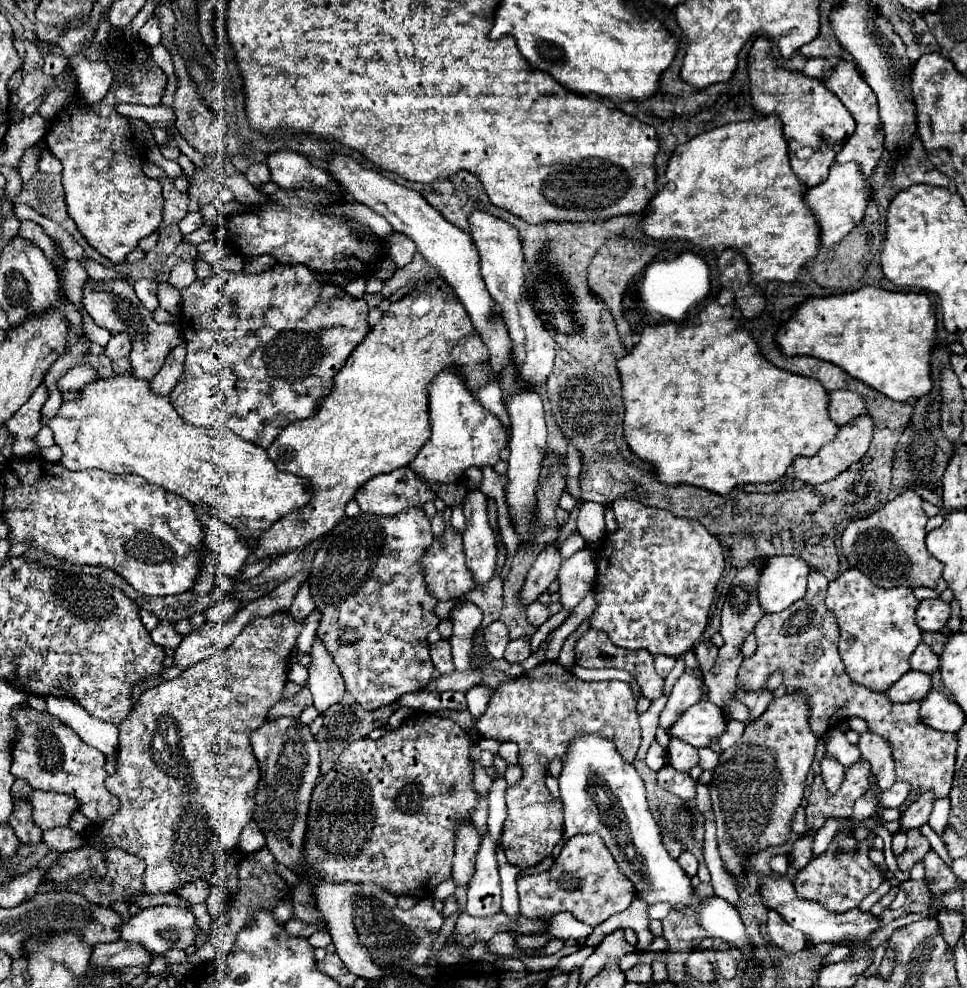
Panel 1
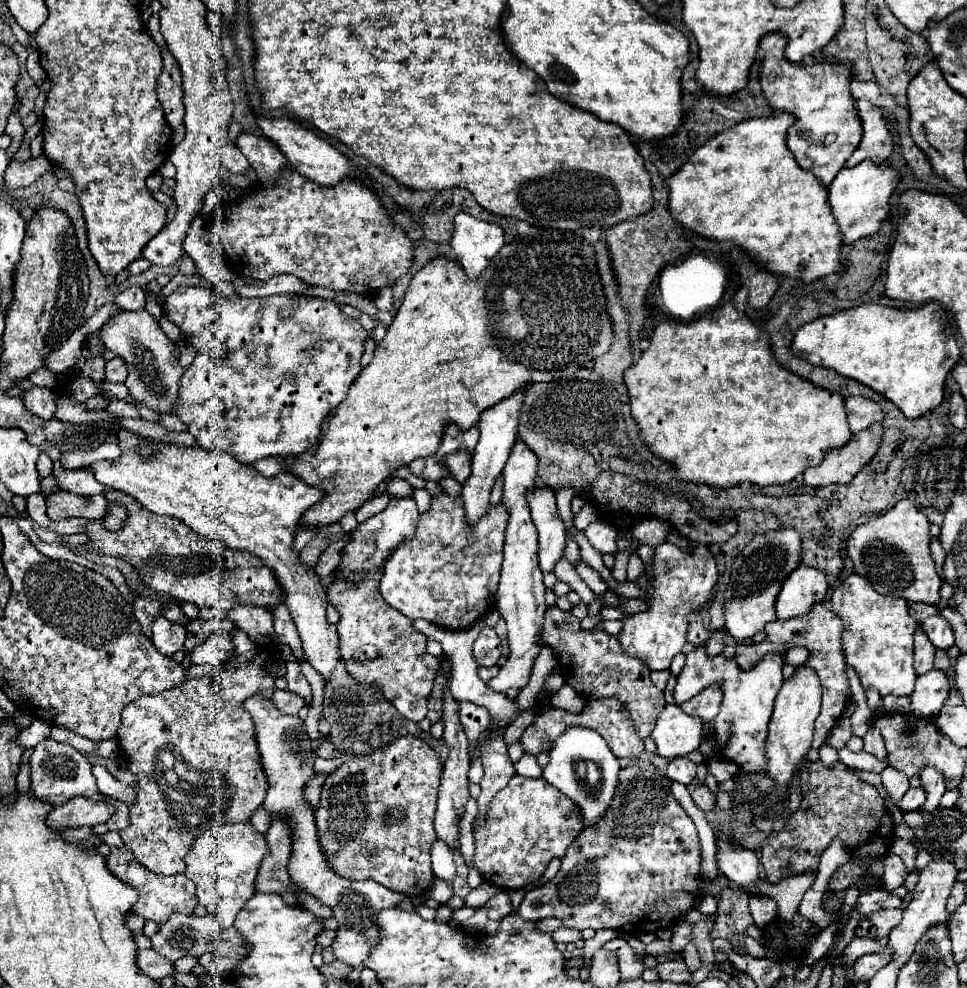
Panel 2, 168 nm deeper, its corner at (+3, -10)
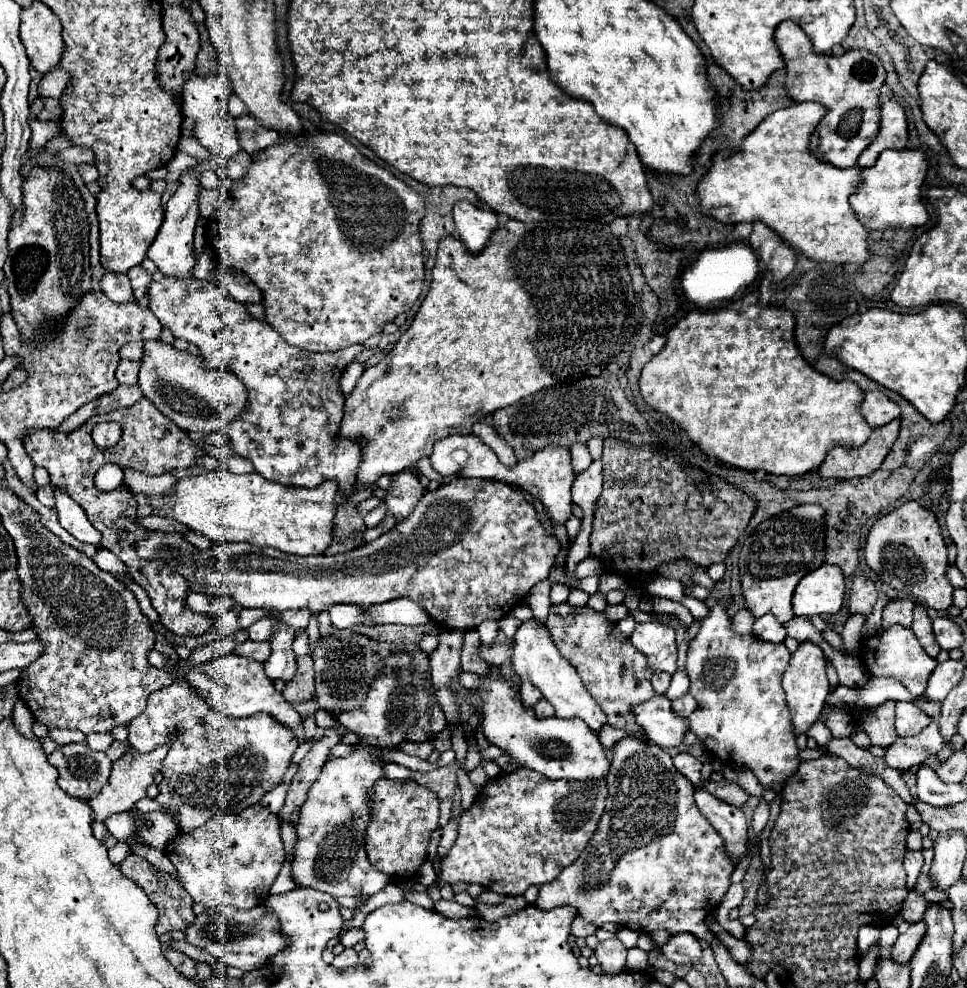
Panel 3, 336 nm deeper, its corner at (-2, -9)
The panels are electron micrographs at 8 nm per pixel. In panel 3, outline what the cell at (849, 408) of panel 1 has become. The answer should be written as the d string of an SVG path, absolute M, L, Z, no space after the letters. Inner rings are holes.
M866 392L862 402L862 416L870 428L880 428L900 416L900 408L882 392Z

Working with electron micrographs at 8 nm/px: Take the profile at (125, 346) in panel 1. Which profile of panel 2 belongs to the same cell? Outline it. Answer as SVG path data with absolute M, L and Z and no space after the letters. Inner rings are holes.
M115 357L115 359L107 361L107 365L105 365L105 377L111 383L125 383L125 379L127 379L127 367L125 367L121 357Z

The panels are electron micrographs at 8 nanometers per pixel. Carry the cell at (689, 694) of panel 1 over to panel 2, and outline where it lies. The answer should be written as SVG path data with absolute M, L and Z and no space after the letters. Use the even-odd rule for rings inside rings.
M697 645L691 653L687 653L685 667L677 675L675 685L675 703L685 703L691 697L699 695L709 685L719 685L723 693L723 703L719 714L711 723L704 724L705 736L713 734L721 757L737 763L745 773L749 773L751 783L765 795L773 781L767 777L767 755L765 755L765 739L767 725L773 713L773 701L783 685L783 657L779 653L767 653L761 661L757 661L749 671L741 669L735 657L725 657L723 653L709 657L705 645Z

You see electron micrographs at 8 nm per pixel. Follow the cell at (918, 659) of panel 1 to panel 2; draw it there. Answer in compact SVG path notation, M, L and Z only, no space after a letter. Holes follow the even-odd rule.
M917 627L913 635L913 645L915 645L915 671L917 675L923 675L933 669L933 657L935 657L935 647L927 639L921 627Z

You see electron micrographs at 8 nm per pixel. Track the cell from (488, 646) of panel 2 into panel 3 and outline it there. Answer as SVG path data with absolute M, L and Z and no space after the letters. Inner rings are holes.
M486 620L486 622L482 622L482 626L478 626L476 630L478 630L480 640L482 640L484 646L492 646L494 640L496 640L496 636L498 636L498 632L500 632L496 620Z

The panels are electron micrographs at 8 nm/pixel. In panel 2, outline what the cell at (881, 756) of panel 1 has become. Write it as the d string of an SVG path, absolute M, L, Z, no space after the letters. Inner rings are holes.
M875 725L871 727L871 731L867 731L867 735L863 737L863 741L865 741L863 751L875 755L877 759L885 759L885 755L887 755L887 751L885 751L885 741L883 741L883 737L881 737L881 733L877 731Z

